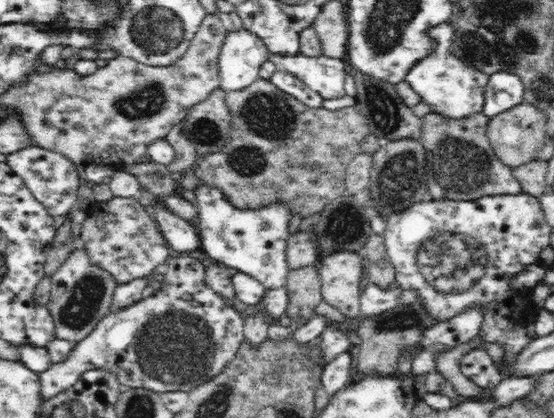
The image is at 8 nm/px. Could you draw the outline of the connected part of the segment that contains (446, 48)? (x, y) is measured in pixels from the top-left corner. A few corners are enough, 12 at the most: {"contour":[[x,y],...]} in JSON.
{"contour":[[442,23],[434,51],[404,80],[443,117],[483,113],[489,75],[452,54]]}

